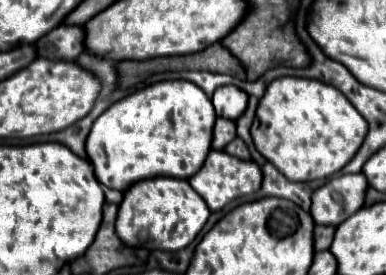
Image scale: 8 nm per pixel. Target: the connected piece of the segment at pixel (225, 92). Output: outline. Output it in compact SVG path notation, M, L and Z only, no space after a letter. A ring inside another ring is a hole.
M222 86L214 92L212 104L214 104L218 116L236 120L246 110L248 94L244 90L240 90L238 86Z

